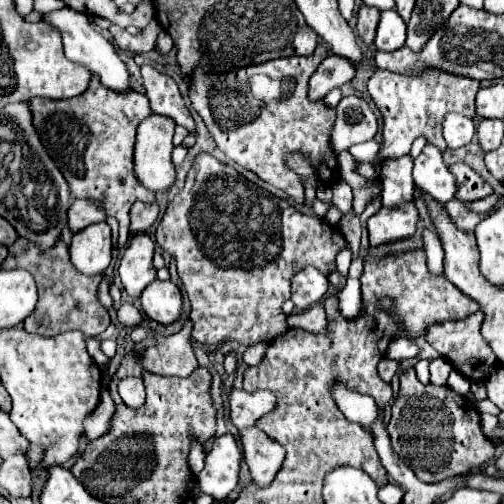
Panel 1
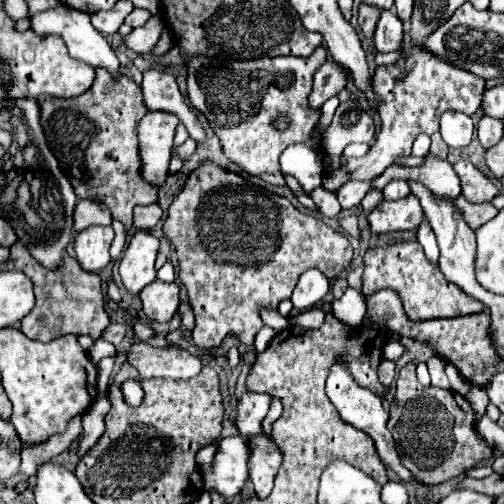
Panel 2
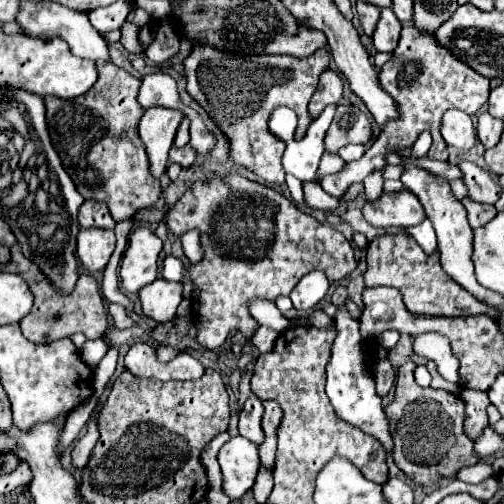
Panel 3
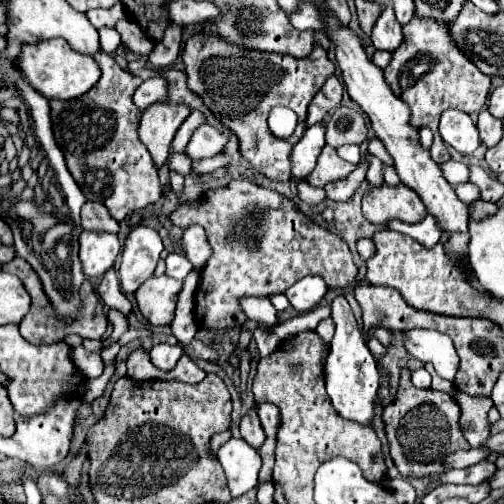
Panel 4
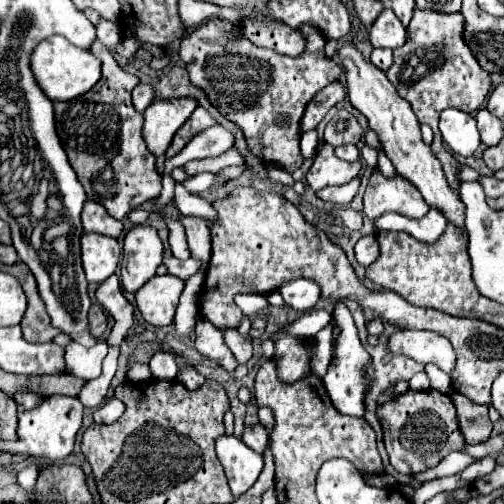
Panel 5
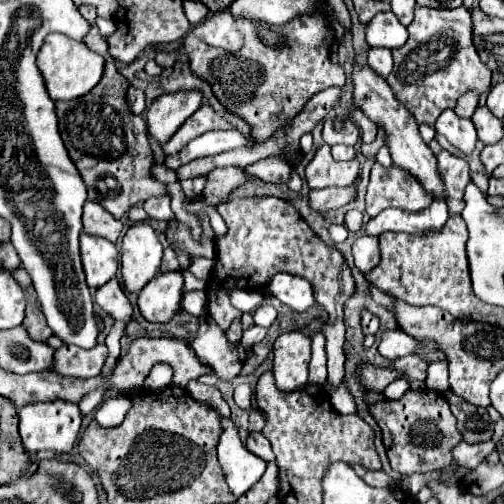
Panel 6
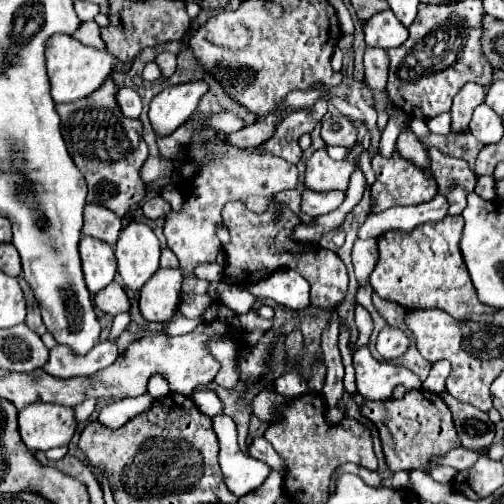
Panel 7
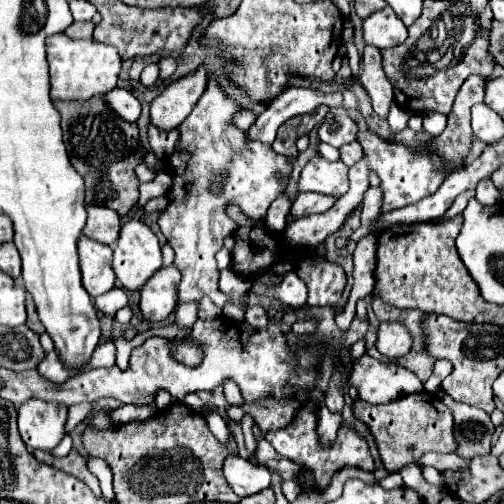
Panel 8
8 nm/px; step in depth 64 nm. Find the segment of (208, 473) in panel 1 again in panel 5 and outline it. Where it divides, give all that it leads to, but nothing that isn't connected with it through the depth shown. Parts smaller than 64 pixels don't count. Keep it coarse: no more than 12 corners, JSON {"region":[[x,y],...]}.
{"region":[[220,436],[216,454],[234,498],[264,466],[236,436]]}

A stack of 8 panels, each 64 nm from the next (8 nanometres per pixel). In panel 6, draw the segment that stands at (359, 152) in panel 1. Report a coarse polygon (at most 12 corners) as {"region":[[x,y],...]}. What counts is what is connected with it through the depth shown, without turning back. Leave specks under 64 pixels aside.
{"region":[[334,146],[332,156],[336,160],[356,158],[352,146]]}

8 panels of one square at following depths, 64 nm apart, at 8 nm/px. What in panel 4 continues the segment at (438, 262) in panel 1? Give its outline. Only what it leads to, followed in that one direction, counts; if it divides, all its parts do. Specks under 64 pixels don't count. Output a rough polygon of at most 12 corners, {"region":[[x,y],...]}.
{"region":[[432,216],[418,224],[394,220],[390,230],[412,236],[424,248],[440,240],[440,228]]}

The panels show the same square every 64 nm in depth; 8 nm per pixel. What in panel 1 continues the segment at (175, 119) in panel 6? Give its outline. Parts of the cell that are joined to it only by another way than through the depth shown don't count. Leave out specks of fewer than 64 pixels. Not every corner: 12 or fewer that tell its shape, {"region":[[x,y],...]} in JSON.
{"region":[[174,120],[138,128],[134,174],[152,192],[176,182]]}

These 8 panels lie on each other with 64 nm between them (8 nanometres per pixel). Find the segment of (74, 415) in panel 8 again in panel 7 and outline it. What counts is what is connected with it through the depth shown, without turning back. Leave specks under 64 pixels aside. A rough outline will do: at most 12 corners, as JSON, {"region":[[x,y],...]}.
{"region":[[96,398],[80,402],[74,408],[76,420],[86,422],[94,412]]}

